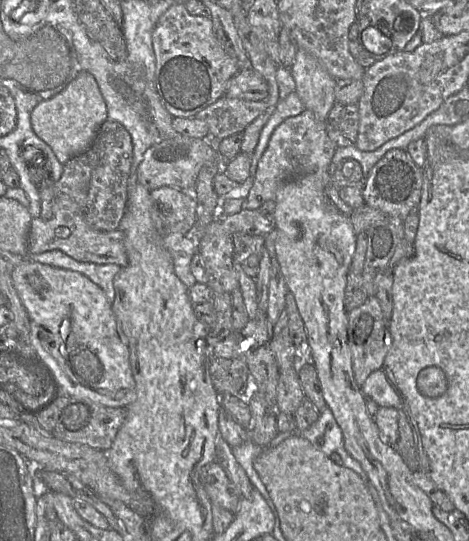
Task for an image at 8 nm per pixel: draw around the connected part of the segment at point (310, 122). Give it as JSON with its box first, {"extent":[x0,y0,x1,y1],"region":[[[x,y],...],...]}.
{"extent":[243,110,336,210],"region":[[[311,110],[287,118],[270,137],[258,162],[253,185],[243,203],[243,209],[258,210],[266,201],[275,201],[276,193],[283,183],[306,174],[315,174],[326,187],[332,185],[329,167],[336,147],[328,136],[327,123],[319,121]]]}

